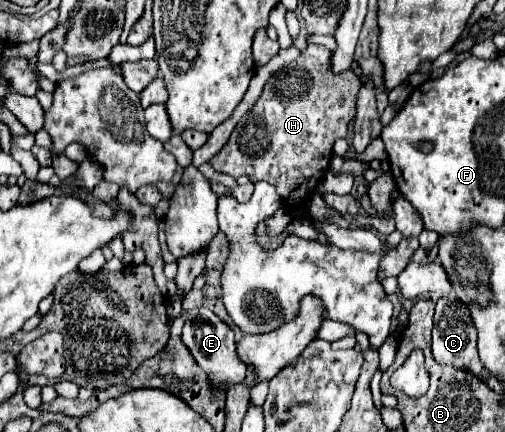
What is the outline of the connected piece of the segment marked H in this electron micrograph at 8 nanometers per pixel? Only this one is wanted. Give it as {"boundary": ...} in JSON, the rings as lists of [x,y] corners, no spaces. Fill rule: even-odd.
{"boundary":[[[311,44],[301,50],[297,60],[281,66],[267,80],[253,108],[237,122],[229,142],[211,160],[211,166],[233,178],[249,176],[251,182],[265,180],[277,188],[285,206],[301,206],[301,200],[309,198],[311,188],[317,186],[329,168],[333,142],[347,136],[361,88],[355,72],[335,76],[329,68],[329,58],[331,50]]]}

